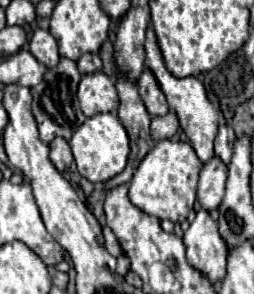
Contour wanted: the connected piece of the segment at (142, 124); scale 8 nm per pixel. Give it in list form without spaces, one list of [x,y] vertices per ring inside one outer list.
[[[120,76],[116,82],[116,90],[120,96],[118,118],[130,138],[130,156],[128,156],[128,164],[126,164],[124,172],[114,176],[112,180],[108,180],[104,184],[104,190],[116,188],[120,184],[128,184],[134,170],[142,162],[142,158],[148,154],[148,150],[154,148],[154,140],[150,136],[150,114],[146,112],[146,106],[142,104],[142,100],[138,96],[136,84],[128,82],[124,76]]]

